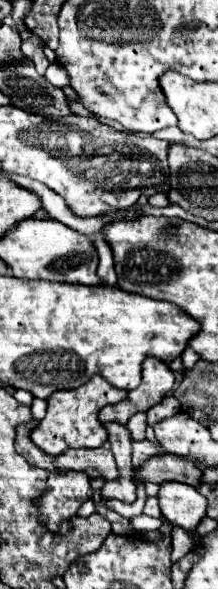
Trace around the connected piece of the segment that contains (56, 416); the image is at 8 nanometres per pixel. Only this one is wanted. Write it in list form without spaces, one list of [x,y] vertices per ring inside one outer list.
[[[93,375],[93,379],[89,379],[89,383],[81,385],[79,389],[57,391],[47,399],[47,405],[49,405],[47,415],[33,429],[31,439],[47,455],[61,455],[71,447],[87,447],[87,449],[101,447],[107,441],[107,431],[97,415],[105,405],[117,403],[125,397],[127,397],[125,389],[117,389],[117,387],[105,383],[105,379],[101,379],[101,375]]]

